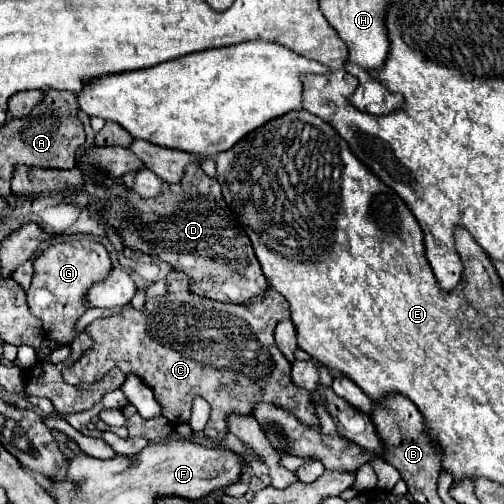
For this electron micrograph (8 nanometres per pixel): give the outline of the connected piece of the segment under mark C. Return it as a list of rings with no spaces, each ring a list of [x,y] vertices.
[[[172,271],[166,281],[170,285],[168,293],[158,299],[146,299],[146,309],[142,313],[134,307],[126,307],[118,315],[92,321],[86,331],[90,329],[94,347],[86,351],[80,361],[62,371],[64,381],[70,385],[94,383],[102,379],[102,375],[106,375],[112,367],[120,367],[126,375],[136,373],[154,391],[158,403],[164,409],[164,417],[170,423],[186,423],[190,417],[192,397],[202,395],[212,407],[204,433],[214,441],[226,439],[230,413],[252,415],[258,403],[272,403],[276,407],[282,407],[290,411],[300,423],[306,423],[310,427],[320,425],[316,409],[310,401],[310,393],[290,383],[290,363],[286,363],[286,357],[274,343],[274,327],[282,319],[290,319],[290,305],[286,303],[286,299],[282,299],[282,295],[278,295],[278,291],[268,287],[262,295],[256,295],[250,305],[234,305],[194,295],[190,291],[190,279],[186,279],[186,275],[182,275],[180,271]]]

